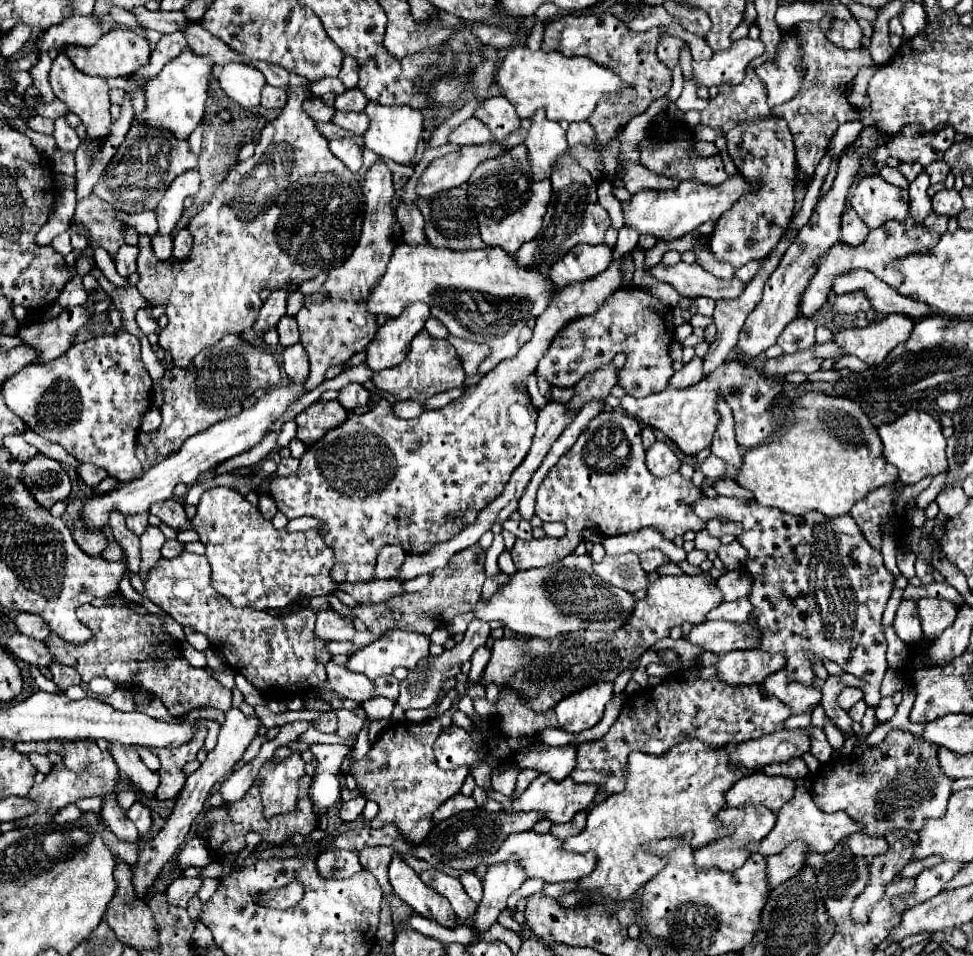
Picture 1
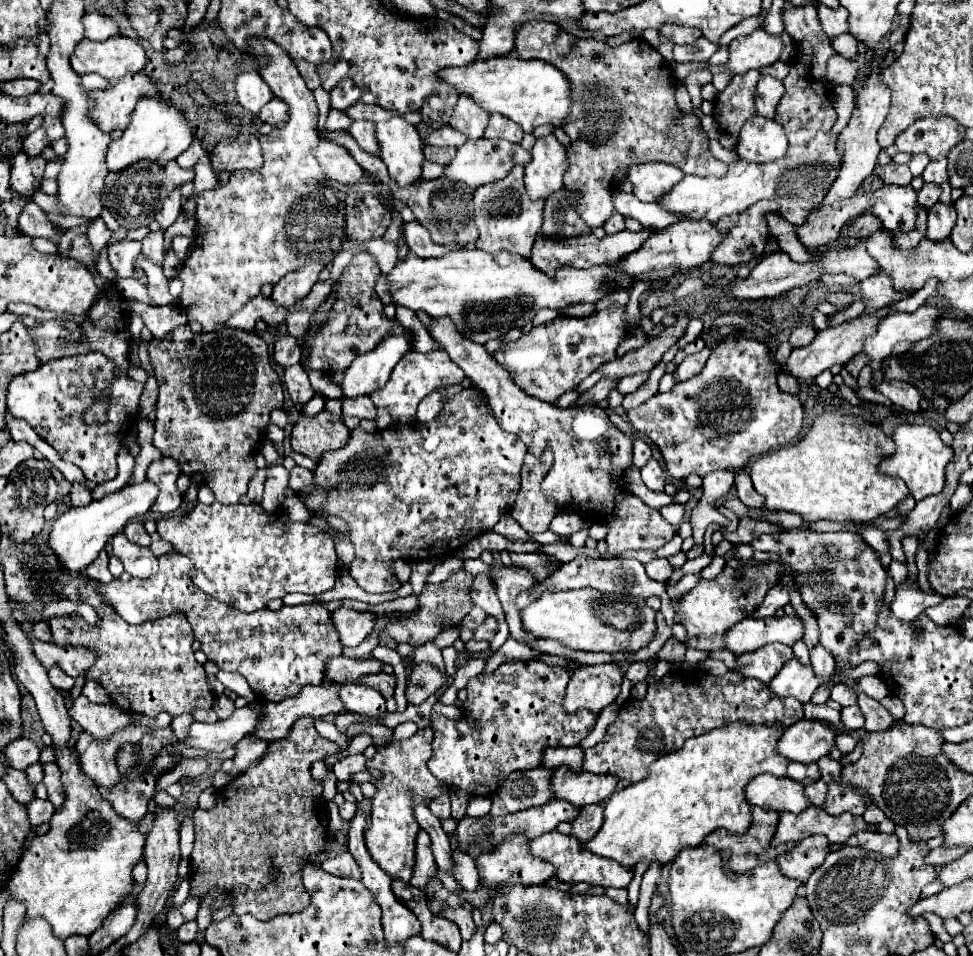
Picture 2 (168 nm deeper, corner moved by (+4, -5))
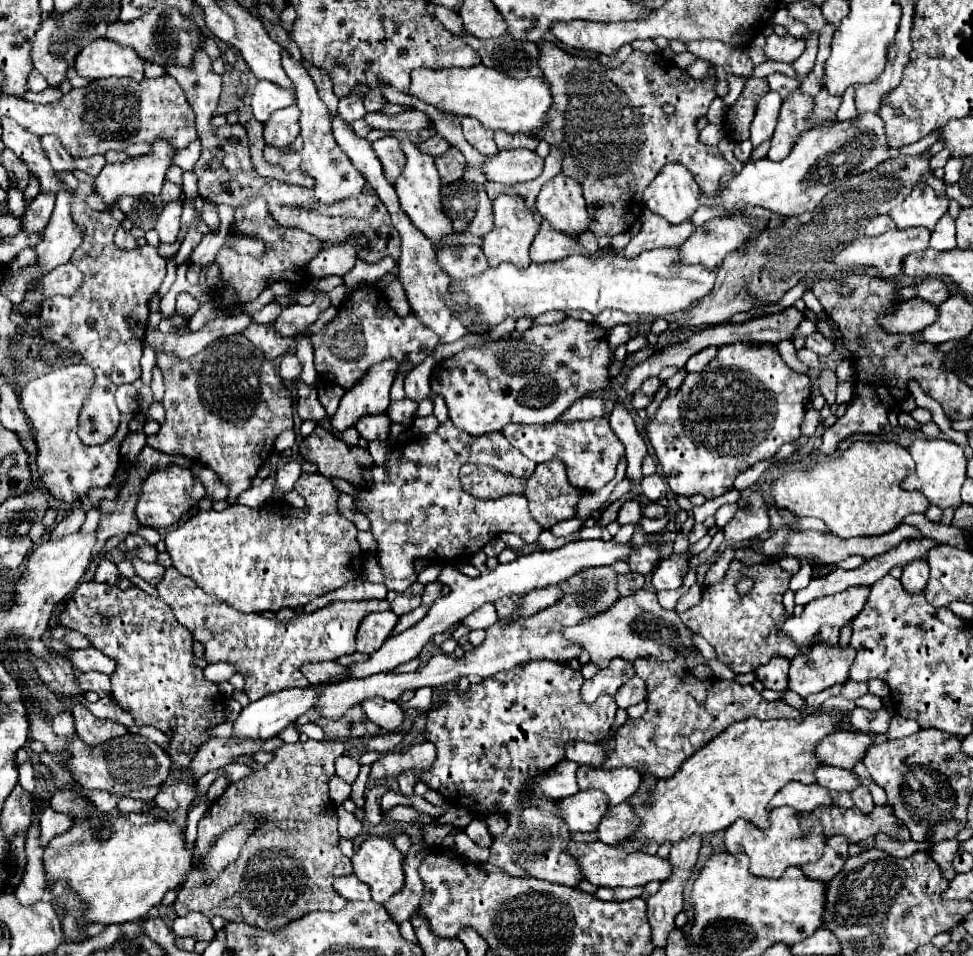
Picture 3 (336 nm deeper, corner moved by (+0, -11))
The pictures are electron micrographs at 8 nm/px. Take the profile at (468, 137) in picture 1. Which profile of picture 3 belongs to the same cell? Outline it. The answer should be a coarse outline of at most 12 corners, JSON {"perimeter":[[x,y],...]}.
{"perimeter":[[441,136],[417,144],[423,154],[441,156],[449,150],[447,140]]}

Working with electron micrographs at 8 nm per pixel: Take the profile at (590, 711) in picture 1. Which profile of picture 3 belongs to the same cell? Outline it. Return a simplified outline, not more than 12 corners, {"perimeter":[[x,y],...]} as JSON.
{"perimeter":[[615,658],[585,680],[581,696],[593,704],[635,676],[633,664]]}

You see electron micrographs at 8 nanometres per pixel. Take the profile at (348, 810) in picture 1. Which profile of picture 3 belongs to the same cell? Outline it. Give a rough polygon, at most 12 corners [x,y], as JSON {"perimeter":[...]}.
{"perimeter":[[341,806],[339,836],[353,840],[361,834],[363,824]]}

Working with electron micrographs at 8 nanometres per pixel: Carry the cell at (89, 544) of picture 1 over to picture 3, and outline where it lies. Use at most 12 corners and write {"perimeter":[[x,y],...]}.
{"perimeter":[[101,560],[95,582],[127,590],[135,586],[111,560]]}

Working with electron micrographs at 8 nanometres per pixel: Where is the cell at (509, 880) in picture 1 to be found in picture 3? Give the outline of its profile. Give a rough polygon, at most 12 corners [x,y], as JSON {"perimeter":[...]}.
{"perimeter":[[531,660],[427,712],[419,780],[505,814],[489,864],[577,886],[557,802],[523,788],[571,740],[605,740],[615,698]]}

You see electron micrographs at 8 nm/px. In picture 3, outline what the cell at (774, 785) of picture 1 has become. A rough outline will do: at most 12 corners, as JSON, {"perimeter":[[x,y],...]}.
{"perimeter":[[791,782],[771,800],[771,808],[793,806],[811,814],[833,804],[827,788]]}

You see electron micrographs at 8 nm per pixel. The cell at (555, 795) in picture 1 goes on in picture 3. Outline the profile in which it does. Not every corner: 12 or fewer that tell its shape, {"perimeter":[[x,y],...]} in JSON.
{"perimeter":[[635,768],[577,770],[581,790],[607,792],[611,806],[629,800],[641,786]]}

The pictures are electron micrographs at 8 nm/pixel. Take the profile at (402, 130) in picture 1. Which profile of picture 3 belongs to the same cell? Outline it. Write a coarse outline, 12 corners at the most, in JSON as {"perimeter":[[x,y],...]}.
{"perimeter":[[403,142],[407,166],[395,184],[401,208],[447,248],[453,234],[431,156]]}

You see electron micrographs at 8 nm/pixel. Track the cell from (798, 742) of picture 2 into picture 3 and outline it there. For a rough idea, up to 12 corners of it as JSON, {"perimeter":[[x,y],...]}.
{"perimeter":[[839,730],[819,742],[827,766],[853,770],[875,740]]}

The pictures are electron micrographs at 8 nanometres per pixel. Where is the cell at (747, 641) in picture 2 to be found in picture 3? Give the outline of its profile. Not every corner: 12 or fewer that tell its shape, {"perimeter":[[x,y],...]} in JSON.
{"perimeter":[[871,586],[809,602],[783,630],[799,644],[823,624],[841,628],[863,610]]}

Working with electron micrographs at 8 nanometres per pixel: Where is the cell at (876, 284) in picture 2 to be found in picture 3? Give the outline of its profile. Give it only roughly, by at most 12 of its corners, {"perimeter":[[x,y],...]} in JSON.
{"perimeter":[[925,278],[917,284],[917,296],[943,304],[949,288],[939,278]]}

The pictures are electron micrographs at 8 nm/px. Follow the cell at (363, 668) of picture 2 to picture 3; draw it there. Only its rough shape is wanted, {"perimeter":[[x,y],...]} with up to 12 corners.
{"perimeter":[[307,662],[303,676],[315,686],[341,678],[345,666],[337,662]]}

